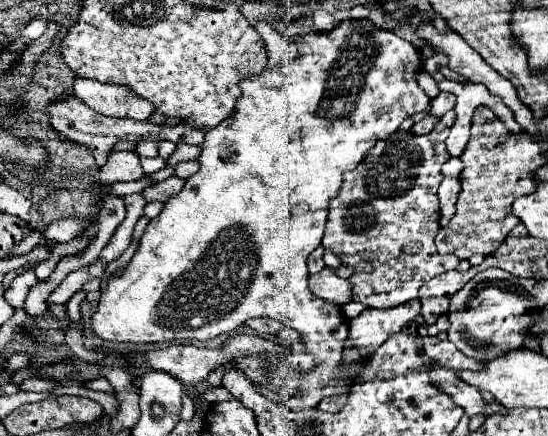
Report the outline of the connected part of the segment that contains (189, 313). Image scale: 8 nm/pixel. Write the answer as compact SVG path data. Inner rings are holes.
M345 20L339 24L339 28L335 28L331 32L317 32L317 34L309 32L309 34L297 38L295 44L299 48L299 58L293 64L289 62L289 64L281 66L277 72L263 70L263 74L259 74L259 76L241 80L243 94L239 96L239 100L235 104L235 114L231 118L225 118L217 128L207 130L205 142L201 146L203 152L197 158L199 172L195 176L187 178L185 188L177 196L169 198L165 202L163 212L149 222L147 230L143 232L143 236L139 240L139 248L137 248L135 256L131 258L131 262L127 264L127 268L121 274L115 274L109 278L107 286L101 290L101 300L97 304L97 310L91 316L91 328L105 342L125 342L125 344L157 344L157 342L173 342L173 340L207 342L211 338L217 338L219 334L227 334L227 332L235 330L237 326L245 324L251 318L281 320L283 324L295 328L300 333L301 340L305 342L305 352L319 360L319 366L313 372L299 374L299 382L309 382L309 384L305 384L307 390L303 392L303 394L307 394L305 396L307 404L299 404L299 408L309 408L309 406L317 406L317 402L323 396L343 394L351 388L349 382L341 384L341 380L339 382L333 380L333 376L337 376L343 370L341 356L343 356L343 344L347 339L349 323L339 308L334 307L332 313L322 310L325 301L313 296L307 286L307 278L309 278L307 258L321 244L325 224L327 224L329 200L339 194L341 184L343 184L343 174L347 170L355 170L357 164L363 160L363 156L375 146L375 142L389 138L395 130L399 130L399 126L405 118L427 110L431 98L415 82L415 74L423 70L419 50L413 44L395 36L393 32L375 28L367 20Z

